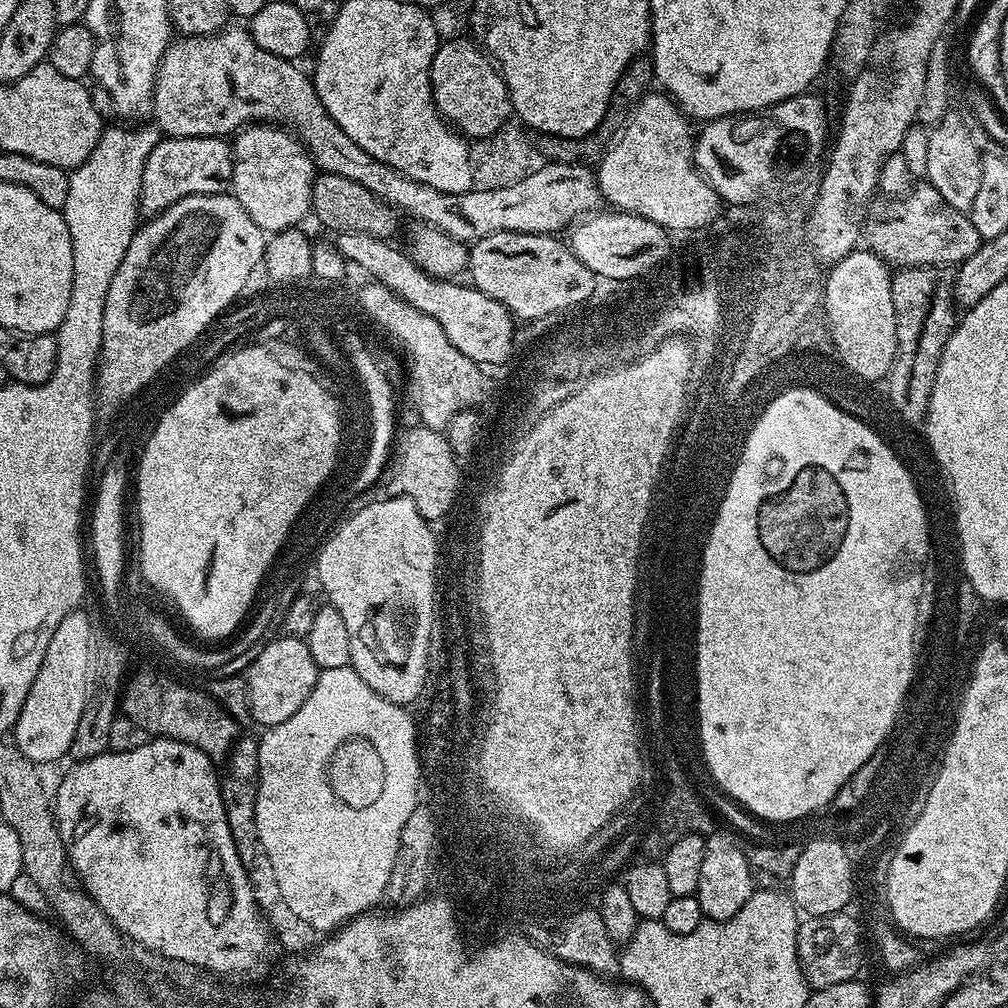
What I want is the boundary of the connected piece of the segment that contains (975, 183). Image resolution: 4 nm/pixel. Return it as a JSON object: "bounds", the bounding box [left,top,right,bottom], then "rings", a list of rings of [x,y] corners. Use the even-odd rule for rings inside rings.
{"bounds":[927,114,982,213],"rings":[[[949,114],[929,131],[928,142],[927,183],[932,184],[934,190],[938,190],[938,194],[942,194],[942,198],[946,198],[950,206],[954,206],[954,210],[971,213],[974,197],[978,195],[978,186],[982,183],[982,151],[980,152],[979,146],[976,145],[971,130],[955,114]]]}

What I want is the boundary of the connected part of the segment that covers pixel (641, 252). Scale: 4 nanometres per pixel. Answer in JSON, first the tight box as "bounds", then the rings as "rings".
{"bounds":[566,210,670,282],"rings":[[[600,210],[577,220],[566,236],[566,243],[573,254],[596,277],[632,282],[635,281],[635,276],[644,276],[651,268],[656,268],[663,262],[670,239],[665,228],[629,212],[604,211]]]}

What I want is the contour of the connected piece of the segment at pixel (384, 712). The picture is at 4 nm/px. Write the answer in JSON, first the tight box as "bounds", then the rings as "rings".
{"bounds":[257,668,418,934],"rings":[[[326,668],[321,671],[320,677],[316,679],[316,685],[314,690],[310,690],[310,694],[306,698],[306,702],[302,702],[302,706],[298,710],[294,710],[294,714],[290,714],[290,718],[286,718],[286,722],[282,722],[278,726],[267,729],[263,735],[259,737],[260,749],[258,750],[258,776],[257,782],[257,838],[259,840],[259,851],[262,853],[263,859],[267,861],[268,866],[272,868],[272,877],[277,882],[277,890],[281,894],[281,898],[287,906],[290,906],[290,910],[297,915],[297,917],[303,922],[308,922],[318,934],[331,934],[336,931],[337,928],[341,928],[342,925],[347,924],[349,920],[355,918],[355,916],[361,916],[363,912],[369,911],[376,906],[379,900],[385,899],[384,891],[386,886],[390,882],[390,874],[394,870],[394,853],[396,851],[396,837],[399,836],[400,826],[404,820],[407,820],[408,812],[412,809],[412,799],[415,795],[413,788],[416,787],[416,761],[413,753],[415,752],[415,742],[413,741],[414,735],[418,733],[418,727],[414,722],[410,722],[410,714],[404,716],[403,712],[397,711],[397,706],[393,703],[385,704],[383,700],[376,699],[376,696],[369,692],[368,688],[360,682],[358,674],[351,668]]]}

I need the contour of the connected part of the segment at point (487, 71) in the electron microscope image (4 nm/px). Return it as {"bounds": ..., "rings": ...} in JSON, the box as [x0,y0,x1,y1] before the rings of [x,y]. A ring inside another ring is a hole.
{"bounds":[430,39,514,138],"rings":[[[445,39],[434,54],[434,62],[430,66],[430,82],[436,108],[457,132],[468,138],[493,136],[495,132],[499,132],[501,128],[505,127],[514,116],[512,99],[508,97],[508,87],[504,77],[500,75],[495,63],[479,47],[477,48],[468,40]]]}

